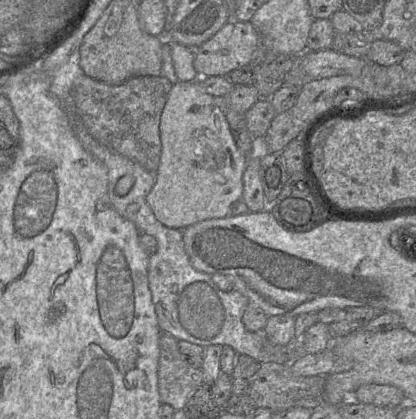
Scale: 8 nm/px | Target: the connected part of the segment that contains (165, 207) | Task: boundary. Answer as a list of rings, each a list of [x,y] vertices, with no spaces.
[[[196,81],[173,84],[161,114],[160,140],[160,163],[155,172],[155,183],[146,198],[155,218],[168,228],[183,231],[204,220],[228,217],[231,205],[242,199],[247,158],[238,149],[215,97],[203,91]]]

